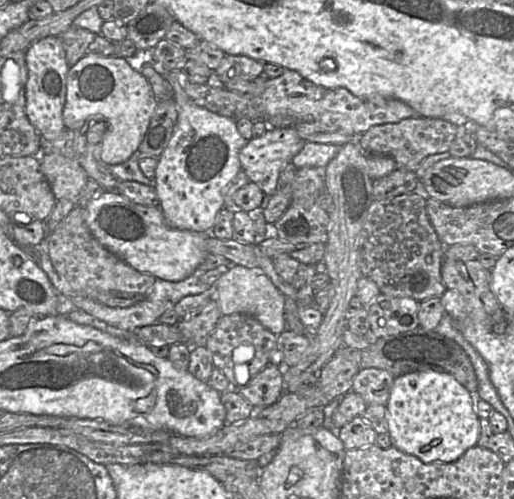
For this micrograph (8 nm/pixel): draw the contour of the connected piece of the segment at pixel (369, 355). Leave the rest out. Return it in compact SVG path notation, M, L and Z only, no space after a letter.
M420 326L395 336L373 339L370 346L360 350L360 370L377 368L389 372L393 378L415 372L433 370L452 375L471 394L477 395L478 380L472 362L464 349L452 339L435 330Z

